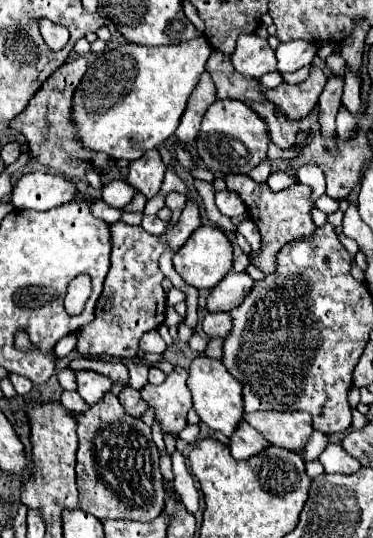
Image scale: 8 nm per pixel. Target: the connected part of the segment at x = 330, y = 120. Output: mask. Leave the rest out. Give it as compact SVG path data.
M330 77L326 83L324 93L320 95L318 103L318 121L322 127L322 137L336 137L336 115L340 109L340 97L342 97L342 85L344 81L340 77Z

